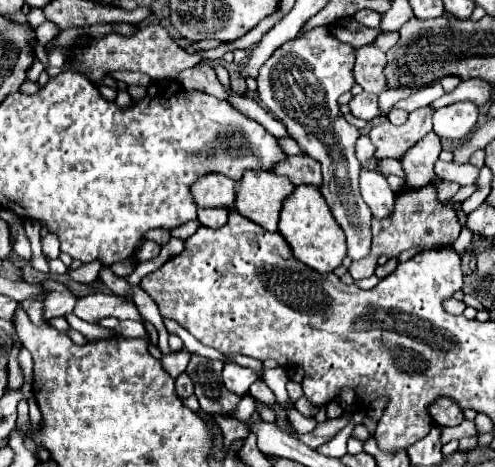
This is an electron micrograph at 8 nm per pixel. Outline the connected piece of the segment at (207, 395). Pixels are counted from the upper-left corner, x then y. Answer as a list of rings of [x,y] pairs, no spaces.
[[[191,354],[191,360],[185,372],[195,384],[195,396],[201,404],[201,410],[207,414],[215,412],[227,418],[227,410],[235,406],[233,400],[241,400],[241,398],[223,386],[221,370],[223,370],[221,360],[209,360],[209,358]]]

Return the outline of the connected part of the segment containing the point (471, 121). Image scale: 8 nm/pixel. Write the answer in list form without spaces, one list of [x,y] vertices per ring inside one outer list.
[[[471,100],[453,102],[435,110],[433,114],[433,130],[451,142],[461,142],[469,134],[469,130],[477,122],[477,106]]]

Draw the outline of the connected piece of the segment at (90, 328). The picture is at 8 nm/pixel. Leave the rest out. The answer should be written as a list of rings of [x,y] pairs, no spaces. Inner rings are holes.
[[[70,313],[66,315],[66,320],[71,328],[83,334],[88,341],[97,341],[115,335],[113,330],[108,330],[101,326],[87,323],[73,314],[74,313]]]

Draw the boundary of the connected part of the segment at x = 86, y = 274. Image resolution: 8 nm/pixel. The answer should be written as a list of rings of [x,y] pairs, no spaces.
[[[89,262],[89,264],[83,264],[81,268],[77,270],[69,270],[69,276],[81,284],[91,284],[97,280],[99,276],[99,270],[101,270],[101,262]]]

